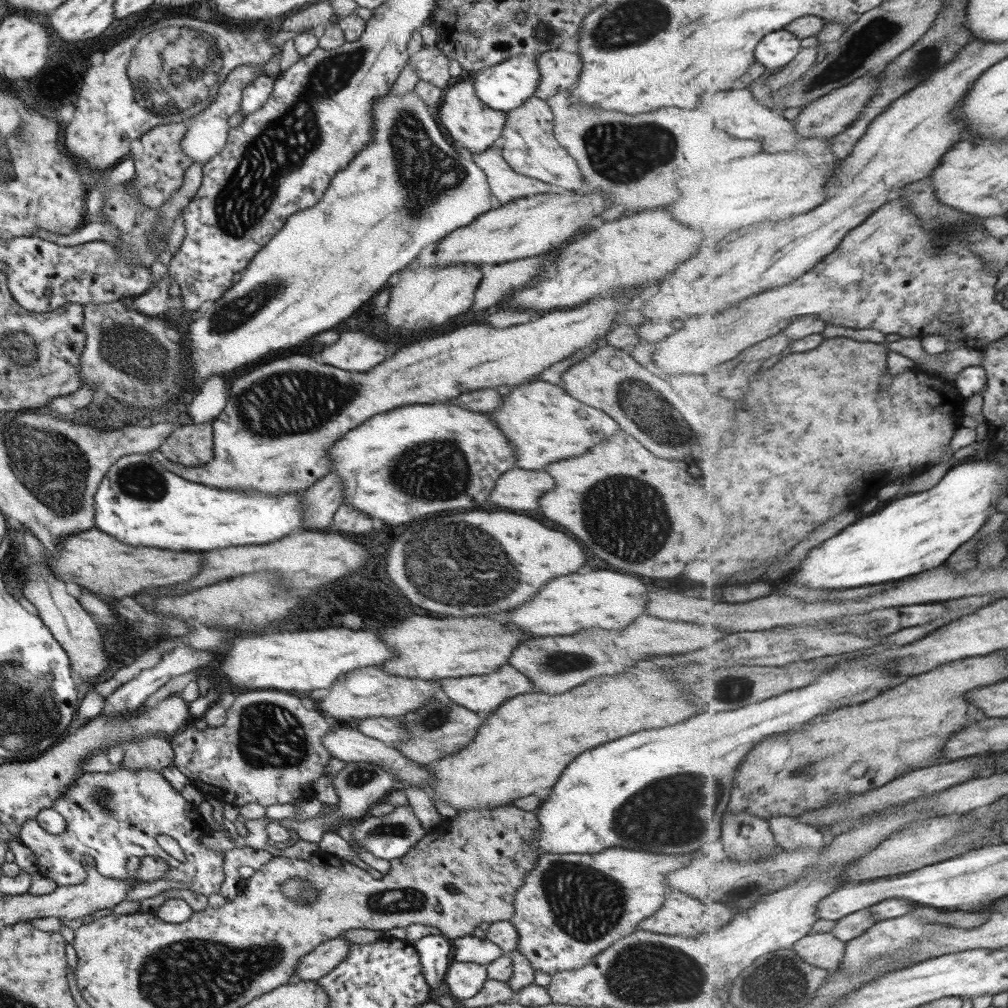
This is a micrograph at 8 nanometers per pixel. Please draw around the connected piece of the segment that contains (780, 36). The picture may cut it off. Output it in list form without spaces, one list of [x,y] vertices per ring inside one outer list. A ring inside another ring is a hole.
[[[785,28],[770,33],[758,45],[757,60],[770,71],[790,65],[802,50],[802,39]]]

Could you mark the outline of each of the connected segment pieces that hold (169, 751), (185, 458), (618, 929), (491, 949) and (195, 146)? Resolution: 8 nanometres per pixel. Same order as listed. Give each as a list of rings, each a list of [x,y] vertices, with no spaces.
[[[148,735],[128,741],[121,766],[133,770],[151,768],[161,771],[175,765],[175,754],[169,741],[170,738],[164,735]]]
[[[212,423],[179,425],[162,442],[159,451],[188,468],[204,466],[214,458]]]
[[[605,848],[595,854],[558,854],[548,853],[539,856],[536,860],[535,867],[526,875],[523,885],[516,891],[515,901],[515,916],[509,921],[518,930],[518,944],[517,948],[529,961],[534,970],[541,970],[552,976],[555,972],[562,972],[565,970],[572,970],[584,966],[590,959],[593,959],[599,952],[606,950],[612,946],[614,942],[622,939],[623,937],[633,934],[638,928],[637,924],[642,922],[645,918],[652,916],[655,912],[660,910],[663,905],[666,894],[670,892],[670,886],[664,882],[666,874],[674,872],[674,868],[680,868],[682,864],[688,864],[694,856],[690,854],[680,854],[680,856],[670,856],[670,854],[654,854],[653,852],[640,852],[639,850],[626,850],[626,848]]]
[[[472,935],[450,940],[450,943],[456,948],[454,960],[458,962],[475,962],[486,966],[506,954],[491,940],[482,940]]]
[[[264,64],[257,66],[237,66],[228,73],[225,81],[220,85],[216,98],[205,108],[187,120],[187,129],[181,140],[182,150],[191,158],[192,162],[205,164],[214,156],[224,150],[227,143],[227,136],[231,127],[228,125],[228,118],[241,108],[241,96],[244,87],[258,75],[263,74]]]

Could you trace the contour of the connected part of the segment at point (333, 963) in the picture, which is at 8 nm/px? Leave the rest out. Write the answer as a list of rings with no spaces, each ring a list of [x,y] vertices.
[[[340,937],[319,944],[310,954],[298,961],[289,983],[301,980],[316,981],[326,976],[348,956],[350,945],[350,941]]]

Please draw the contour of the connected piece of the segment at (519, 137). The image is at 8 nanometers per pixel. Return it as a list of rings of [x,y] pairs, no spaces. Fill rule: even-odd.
[[[529,98],[518,108],[506,111],[506,122],[498,141],[504,160],[518,174],[535,178],[542,183],[576,191],[584,186],[577,160],[556,140],[554,115],[544,99]]]

